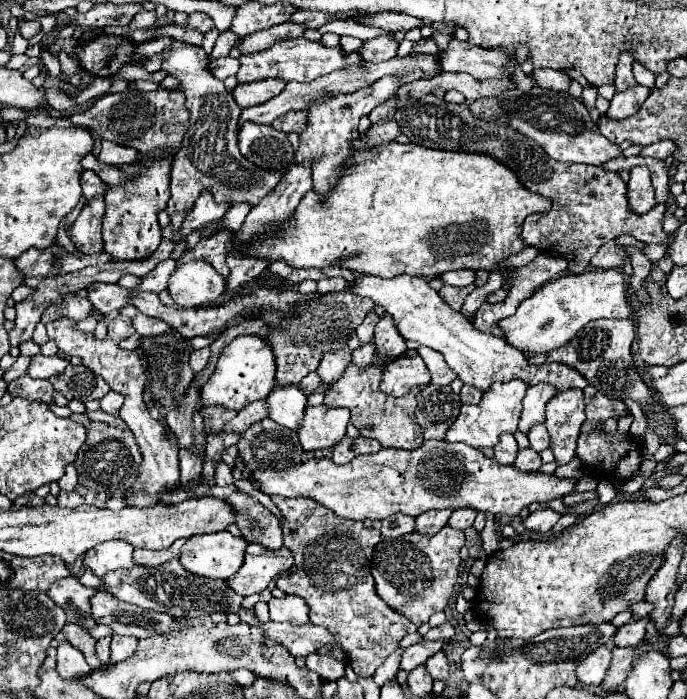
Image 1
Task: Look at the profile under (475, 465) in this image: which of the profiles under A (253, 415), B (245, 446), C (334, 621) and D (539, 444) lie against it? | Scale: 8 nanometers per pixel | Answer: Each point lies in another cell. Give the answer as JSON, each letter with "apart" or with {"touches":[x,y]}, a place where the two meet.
{"A":"apart","B":{"touches":[277,469]},"C":{"touches":[319,504]},"D":"apart"}

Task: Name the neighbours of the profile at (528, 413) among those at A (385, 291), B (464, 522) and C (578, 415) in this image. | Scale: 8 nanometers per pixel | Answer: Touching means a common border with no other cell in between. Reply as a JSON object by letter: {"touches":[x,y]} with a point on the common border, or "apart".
{"A":{"touches":[544,383]},"B":"apart","C":{"touches":[545,407]}}

